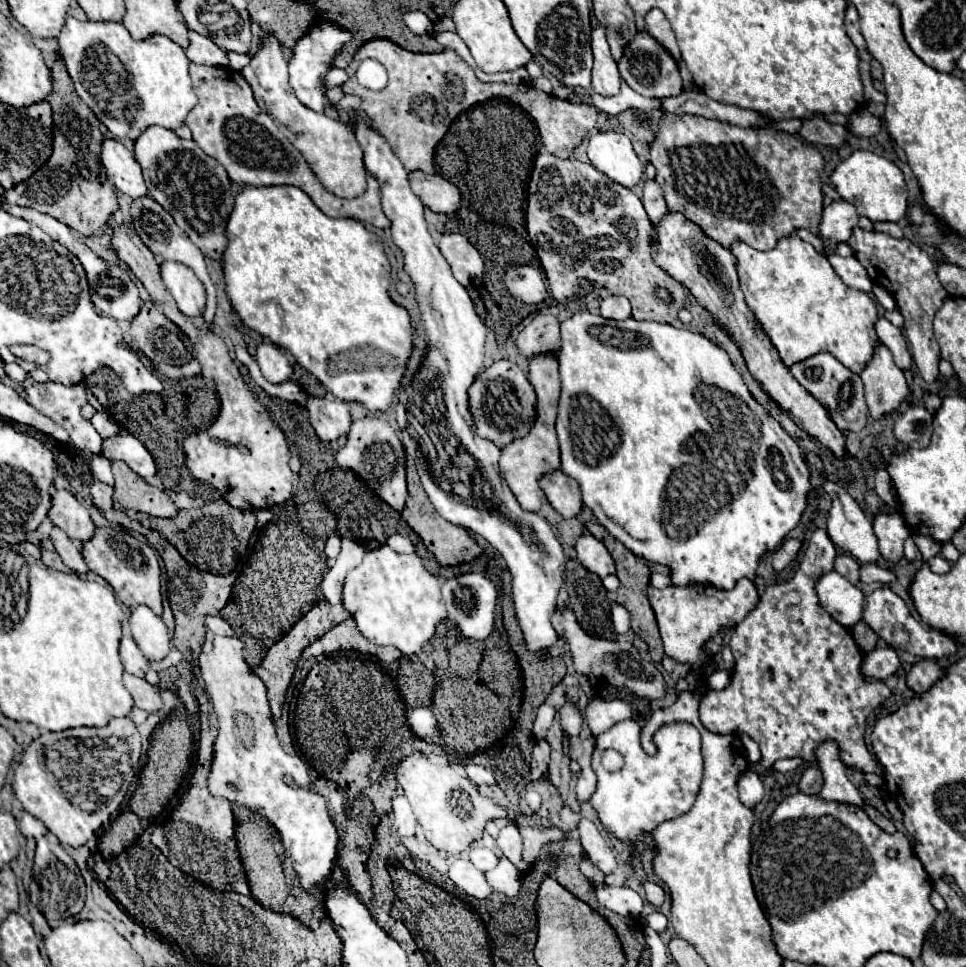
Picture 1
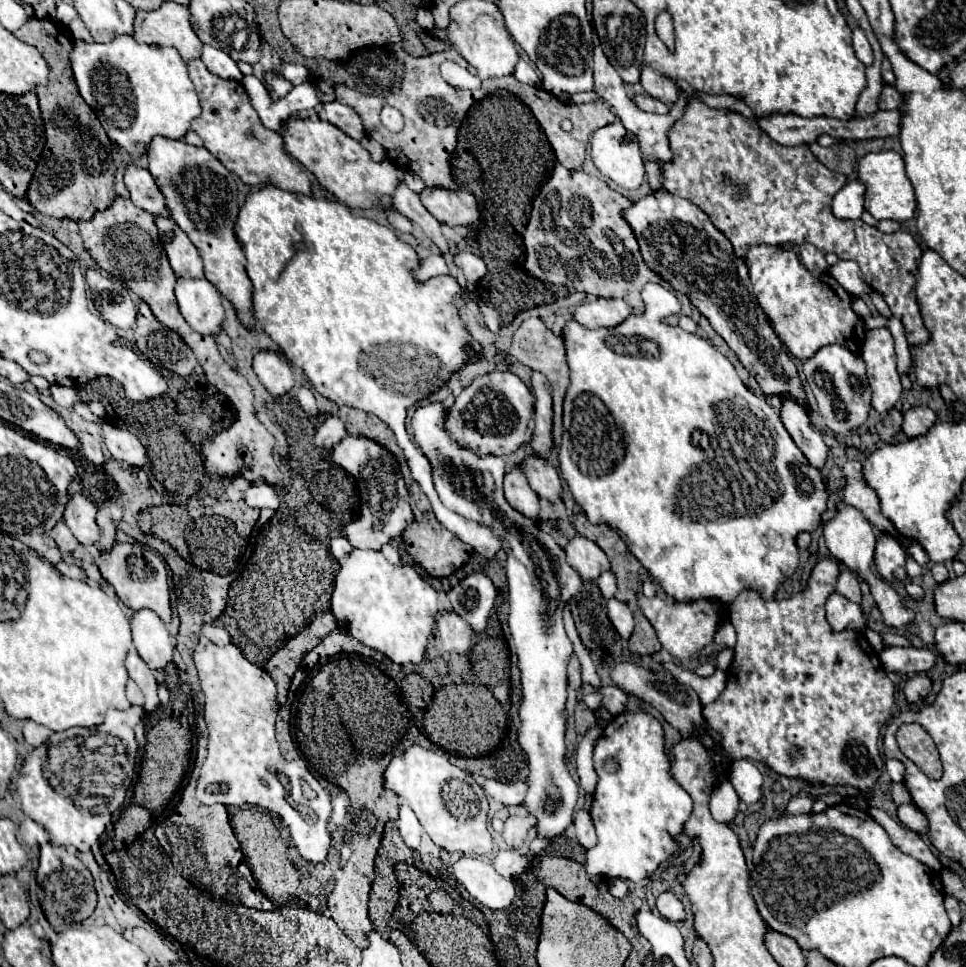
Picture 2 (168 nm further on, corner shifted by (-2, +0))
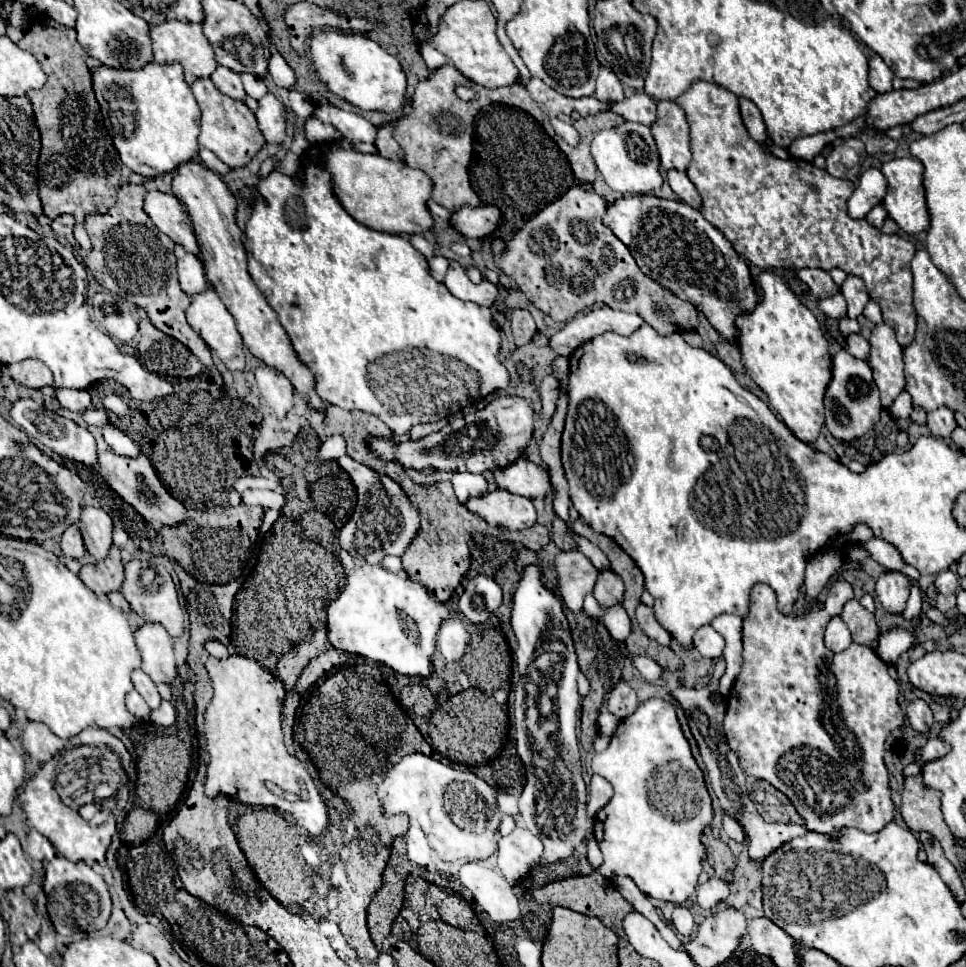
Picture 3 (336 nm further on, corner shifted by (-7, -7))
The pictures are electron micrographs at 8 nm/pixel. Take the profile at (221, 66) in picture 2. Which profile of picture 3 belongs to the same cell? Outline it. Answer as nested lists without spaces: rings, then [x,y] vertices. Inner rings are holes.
[[[218,66],[216,72],[214,72],[210,78],[212,78],[212,82],[216,84],[216,88],[218,88],[222,94],[226,94],[226,96],[230,96],[230,98],[234,98],[234,100],[240,100],[240,102],[246,98],[246,92],[244,92],[240,74],[232,72],[230,68]]]

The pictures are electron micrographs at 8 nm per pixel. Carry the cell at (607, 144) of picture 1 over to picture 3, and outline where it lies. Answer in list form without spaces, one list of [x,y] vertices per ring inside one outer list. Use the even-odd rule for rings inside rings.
[[[624,122],[620,126],[614,126],[610,130],[602,130],[592,138],[590,144],[592,158],[596,162],[596,168],[604,176],[606,184],[622,194],[648,194],[662,186],[664,178],[662,172],[658,172],[658,148],[652,138],[652,132],[644,124],[636,122]]]

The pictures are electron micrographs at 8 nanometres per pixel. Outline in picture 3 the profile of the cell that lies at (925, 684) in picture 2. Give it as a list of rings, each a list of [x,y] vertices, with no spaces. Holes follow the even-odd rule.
[[[914,700],[908,704],[908,710],[906,710],[906,716],[908,716],[908,722],[910,726],[920,732],[920,734],[928,734],[930,732],[930,726],[932,726],[932,710],[928,708],[928,704],[924,700]]]

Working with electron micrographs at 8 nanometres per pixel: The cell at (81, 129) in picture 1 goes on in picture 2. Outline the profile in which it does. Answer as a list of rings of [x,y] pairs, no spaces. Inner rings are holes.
[[[29,19],[21,29],[13,33],[19,41],[33,45],[41,51],[49,65],[49,85],[37,87],[41,115],[45,121],[45,151],[37,163],[31,185],[27,189],[27,201],[41,213],[57,219],[89,221],[93,213],[107,209],[113,199],[115,167],[111,159],[111,141],[101,127],[97,115],[83,101],[77,91],[73,71],[69,67],[71,35],[69,29],[49,19]]]

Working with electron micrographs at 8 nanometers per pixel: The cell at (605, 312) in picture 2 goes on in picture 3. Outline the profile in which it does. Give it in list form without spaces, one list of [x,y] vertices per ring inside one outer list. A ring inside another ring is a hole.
[[[608,306],[582,312],[572,322],[568,322],[560,332],[552,334],[548,338],[548,346],[558,356],[570,356],[580,344],[604,334],[604,332],[616,332],[622,336],[630,336],[636,332],[644,320],[638,314],[628,314],[620,310],[612,310]]]

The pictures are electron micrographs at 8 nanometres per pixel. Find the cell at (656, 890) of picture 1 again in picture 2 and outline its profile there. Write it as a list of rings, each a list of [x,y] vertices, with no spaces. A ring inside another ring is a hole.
[[[671,891],[661,893],[661,895],[657,897],[655,905],[657,905],[659,913],[661,913],[665,919],[669,919],[669,921],[681,921],[683,915],[685,915],[681,901],[679,901]]]

